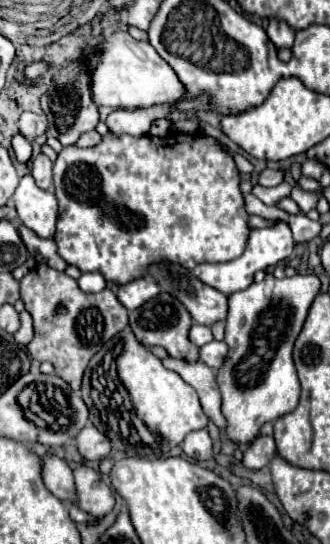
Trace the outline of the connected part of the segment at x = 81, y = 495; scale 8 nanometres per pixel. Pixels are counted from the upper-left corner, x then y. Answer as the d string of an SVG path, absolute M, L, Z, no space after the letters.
M80 465L74 469L74 481L76 481L76 503L82 511L90 513L92 517L102 517L114 507L114 495L110 487L102 481L100 473L94 469Z

